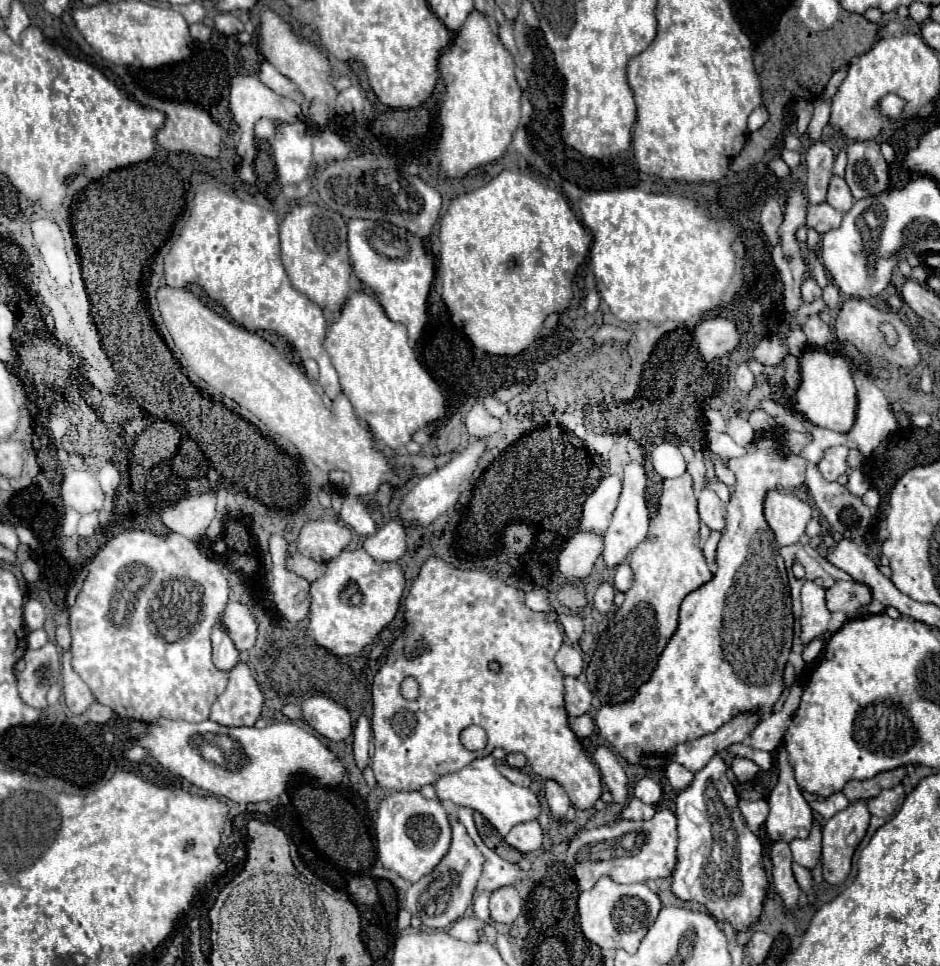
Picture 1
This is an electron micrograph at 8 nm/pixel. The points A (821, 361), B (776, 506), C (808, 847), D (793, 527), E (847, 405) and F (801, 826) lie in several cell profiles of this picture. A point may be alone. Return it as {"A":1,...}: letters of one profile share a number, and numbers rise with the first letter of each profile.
{"A":1,"B":2,"C":3,"D":2,"E":1,"F":4}

